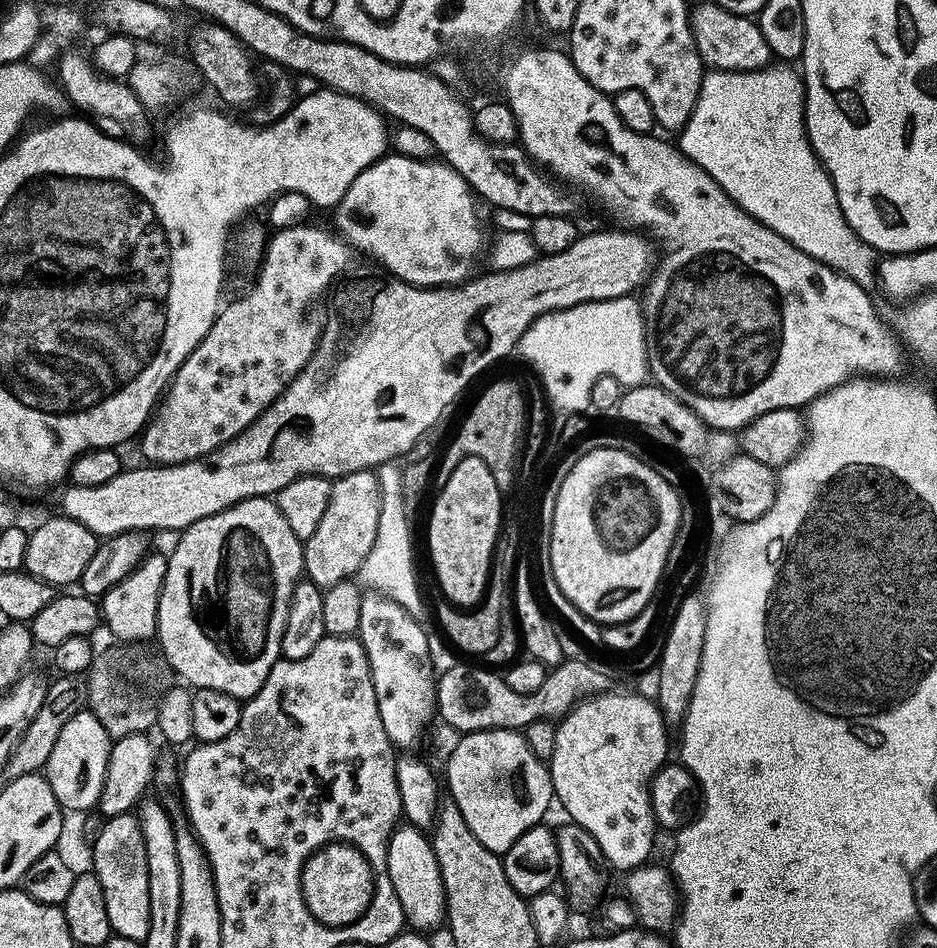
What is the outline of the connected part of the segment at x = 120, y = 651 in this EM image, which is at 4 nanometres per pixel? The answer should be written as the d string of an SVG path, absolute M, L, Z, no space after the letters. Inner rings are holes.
M112 642L109 648L104 648L101 652L99 649L93 655L92 665L86 673L86 683L88 685L87 711L92 712L94 718L98 718L98 722L102 722L106 734L112 741L116 741L126 738L127 735L138 735L155 729L158 706L164 695L174 686L174 673L159 647L148 642Z

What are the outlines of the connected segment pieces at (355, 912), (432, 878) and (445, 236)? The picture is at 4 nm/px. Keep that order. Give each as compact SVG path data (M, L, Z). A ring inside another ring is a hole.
M341 843L328 844L314 853L304 864L300 878L300 888L308 912L332 928L352 924L368 909L373 883L374 873L365 856L352 845Z
M400 826L393 831L388 839L386 866L388 877L394 886L394 894L398 895L405 921L411 929L426 932L439 920L441 922L445 919L445 894L439 864L432 849L431 839L421 829Z
M387 154L362 170L346 191L342 209L348 216L340 216L335 227L355 249L373 256L389 268L391 275L404 280L415 288L446 288L460 286L473 275L476 255L484 244L484 232L480 229L480 216L476 213L477 197L471 188L444 162L435 159L415 160L409 156Z

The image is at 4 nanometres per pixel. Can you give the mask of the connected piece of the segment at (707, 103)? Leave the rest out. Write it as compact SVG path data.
M705 71L696 107L678 132L678 147L693 164L703 168L721 190L734 201L741 212L765 224L771 232L786 238L798 250L810 254L837 272L868 286L878 268L877 253L860 240L840 209L832 178L824 171L822 161L812 151L804 123L804 93L799 79L780 80L772 85L768 74L738 72L731 78L713 80L715 73Z

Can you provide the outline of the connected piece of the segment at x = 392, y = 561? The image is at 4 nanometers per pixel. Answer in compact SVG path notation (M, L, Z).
M389 462L381 465L376 472L380 490L378 530L365 562L360 569L363 583L368 588L398 602L411 617L423 621L424 604L420 596L416 574L414 572L414 554L410 536L410 520L405 516L402 504L402 471L399 465Z

